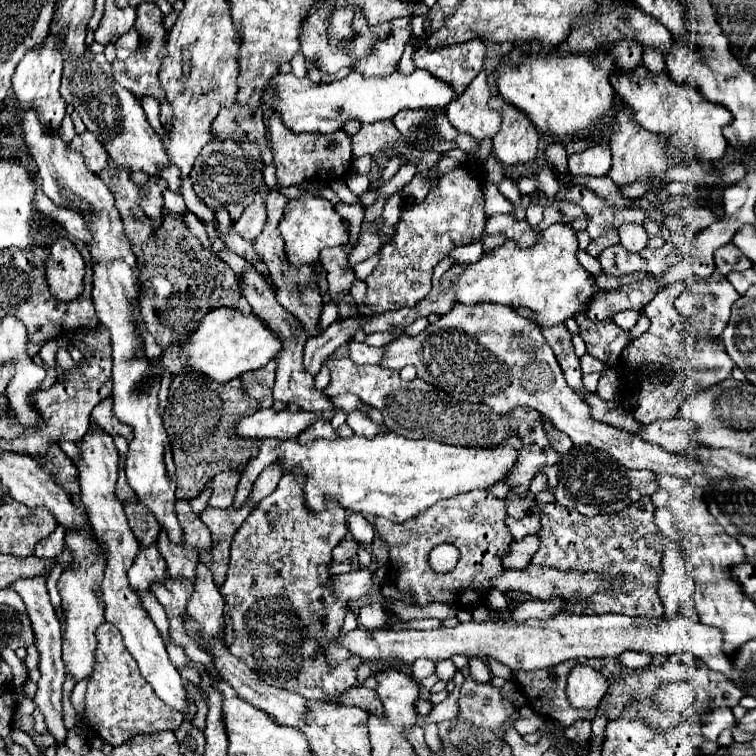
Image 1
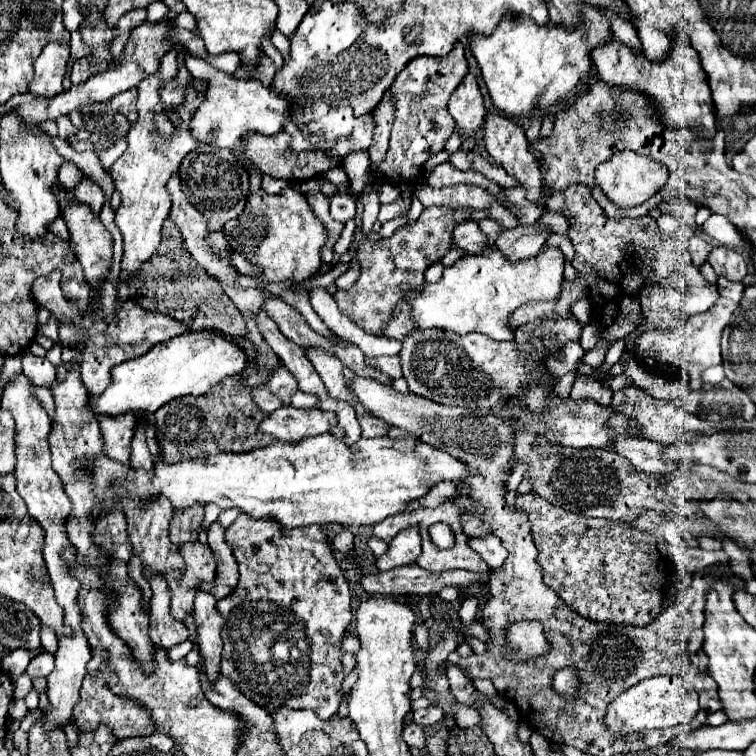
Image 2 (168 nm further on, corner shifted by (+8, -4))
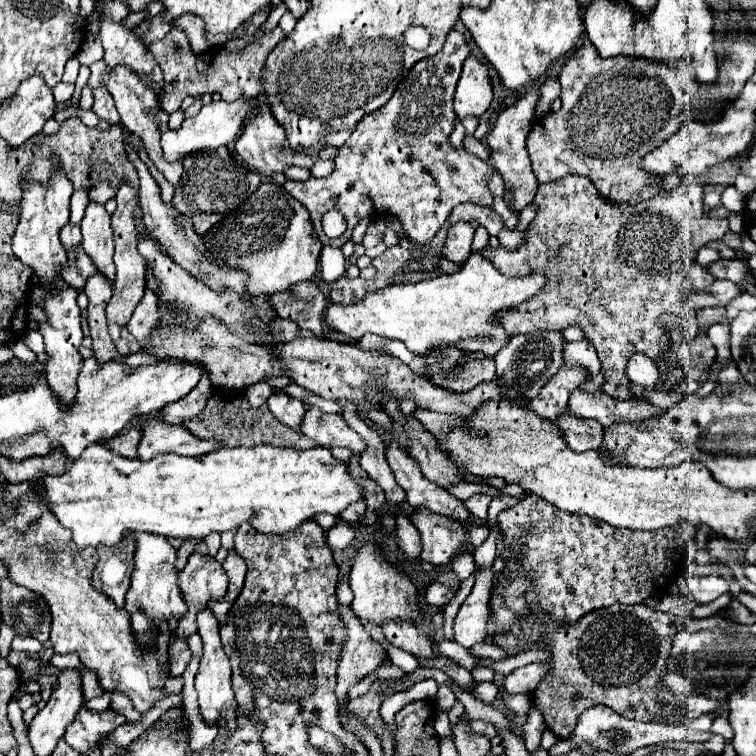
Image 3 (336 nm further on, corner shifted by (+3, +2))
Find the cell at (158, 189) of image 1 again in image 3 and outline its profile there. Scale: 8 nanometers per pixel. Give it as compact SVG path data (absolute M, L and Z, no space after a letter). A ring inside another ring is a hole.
M125 182L125 184L121 184L121 188L117 192L117 210L111 216L111 226L115 232L117 276L113 282L113 298L107 304L107 322L109 322L109 334L111 334L113 342L119 340L119 332L127 326L135 306L141 302L143 292L145 292L145 258L137 250L137 244L139 244L143 232L137 228L137 220L133 220L133 208L139 208L139 188L133 188Z

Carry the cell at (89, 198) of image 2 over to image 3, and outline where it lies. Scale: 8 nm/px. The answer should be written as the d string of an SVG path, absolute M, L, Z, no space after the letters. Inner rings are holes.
M89 202L85 216L81 220L83 250L91 256L95 266L107 280L115 276L113 264L113 228L111 228L111 214L99 202Z

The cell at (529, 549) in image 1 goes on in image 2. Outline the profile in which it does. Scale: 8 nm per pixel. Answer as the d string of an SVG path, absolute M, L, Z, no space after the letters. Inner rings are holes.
M484 536L484 538L468 538L468 546L472 546L472 550L476 550L482 560L494 570L496 566L500 566L500 562L504 562L506 558L506 550L502 546L502 542L496 536Z

